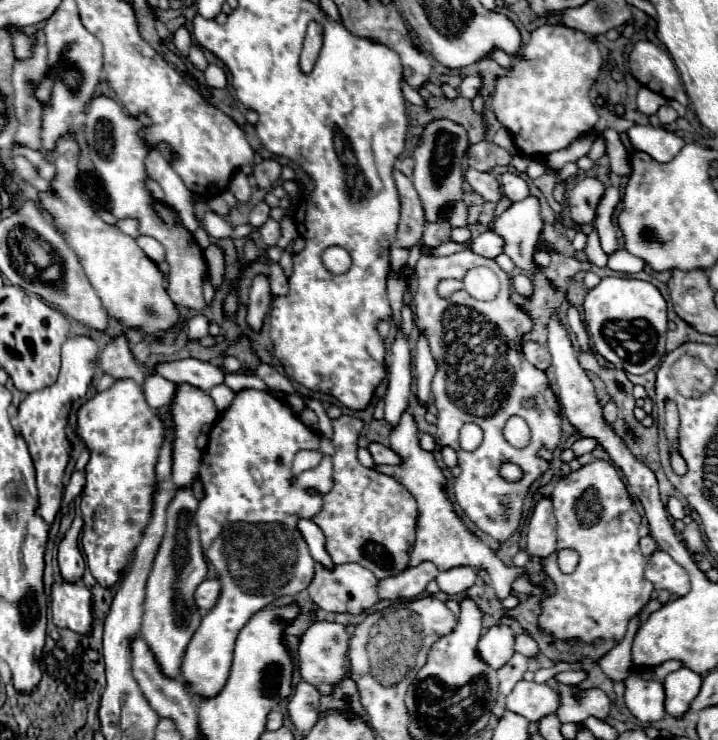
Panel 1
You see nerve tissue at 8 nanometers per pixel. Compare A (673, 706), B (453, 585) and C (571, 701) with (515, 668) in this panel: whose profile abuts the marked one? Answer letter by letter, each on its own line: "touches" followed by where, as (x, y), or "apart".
A: apart
B: apart
C: apart

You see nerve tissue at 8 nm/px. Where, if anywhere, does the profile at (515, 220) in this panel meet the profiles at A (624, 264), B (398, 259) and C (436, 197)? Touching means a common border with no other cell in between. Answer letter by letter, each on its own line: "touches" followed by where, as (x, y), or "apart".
A: apart
B: apart
C: apart

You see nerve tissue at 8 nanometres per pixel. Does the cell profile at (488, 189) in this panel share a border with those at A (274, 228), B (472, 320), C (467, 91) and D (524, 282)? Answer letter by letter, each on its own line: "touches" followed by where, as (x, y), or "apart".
A: apart
B: apart
C: apart
D: apart

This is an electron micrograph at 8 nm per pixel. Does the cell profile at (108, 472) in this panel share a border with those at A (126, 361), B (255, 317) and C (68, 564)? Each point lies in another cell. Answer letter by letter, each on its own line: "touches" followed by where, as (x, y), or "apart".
A: touches (130, 379)
B: apart
C: touches (84, 559)

